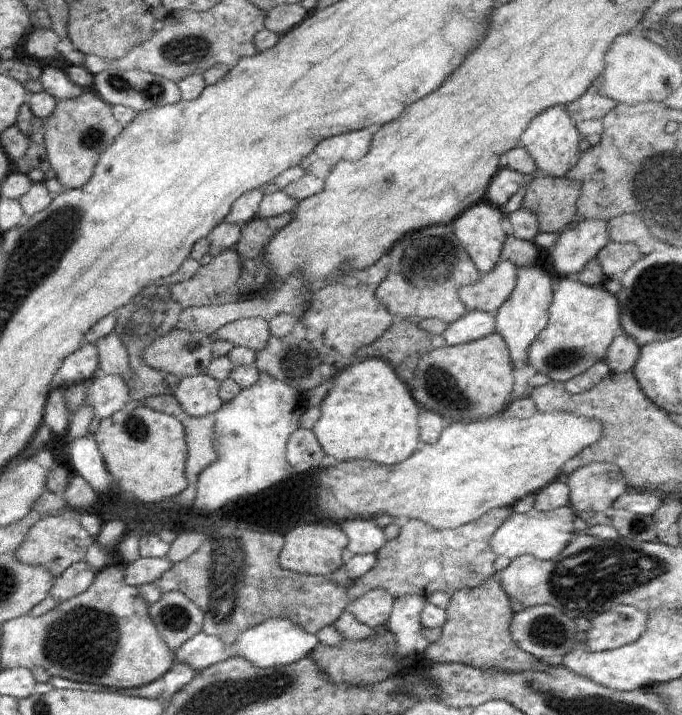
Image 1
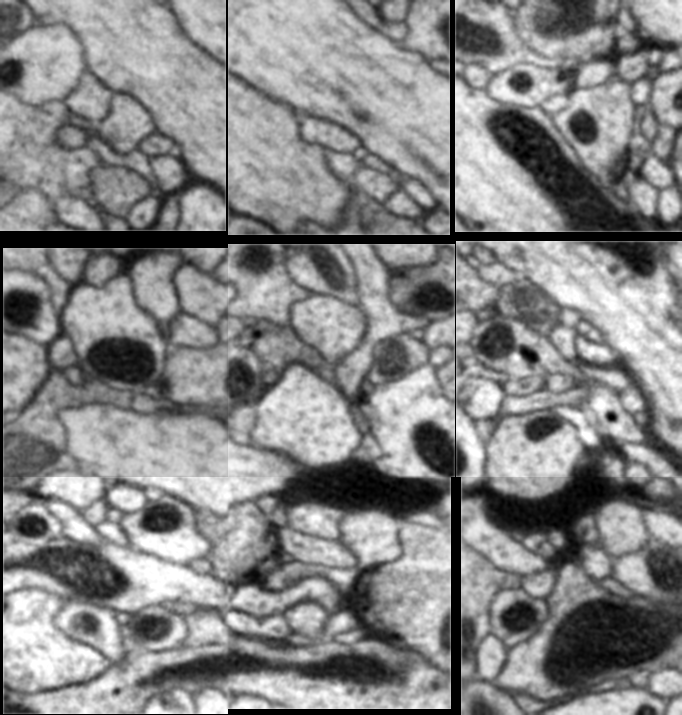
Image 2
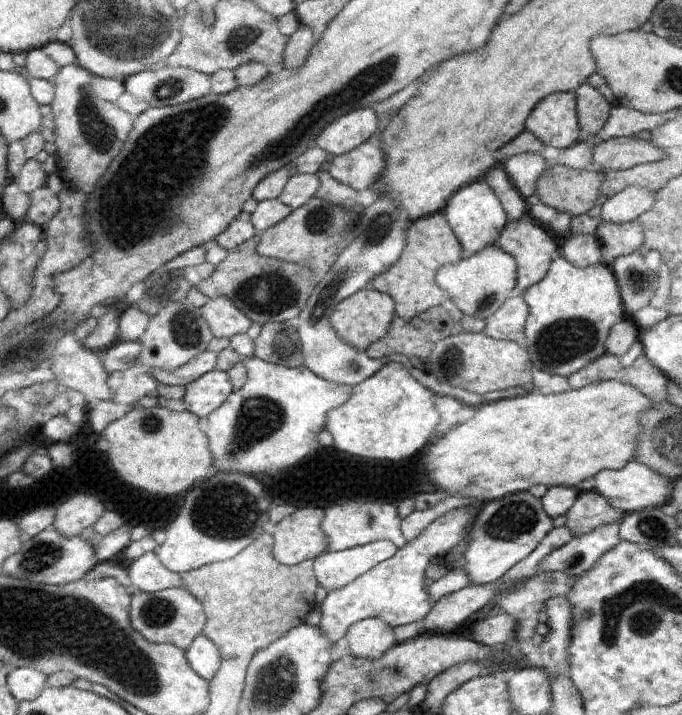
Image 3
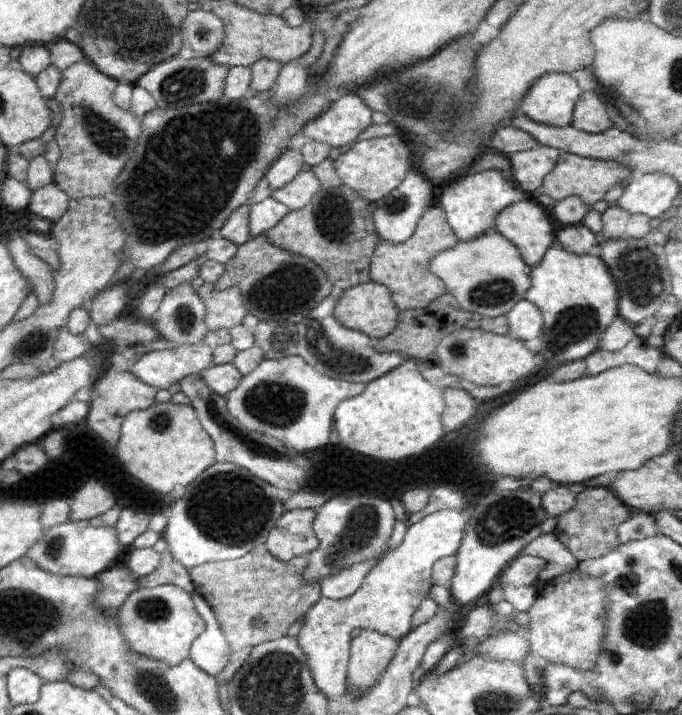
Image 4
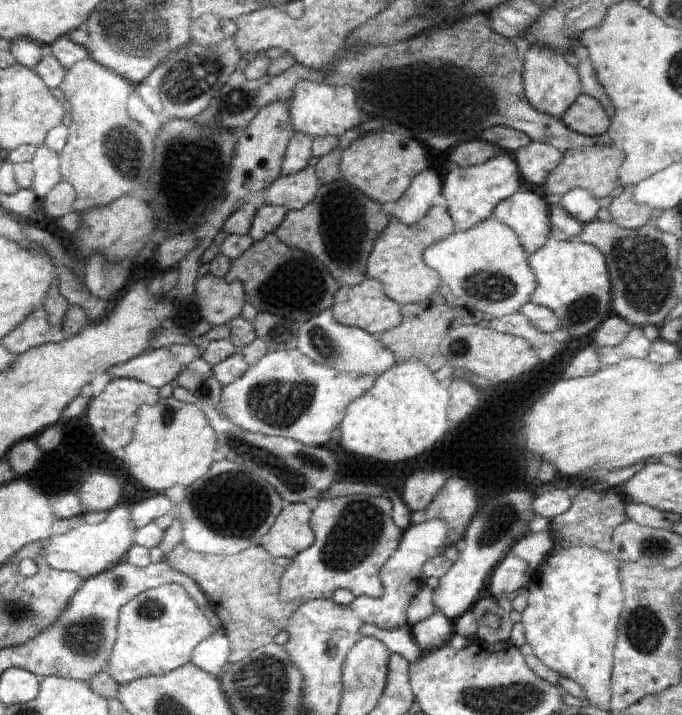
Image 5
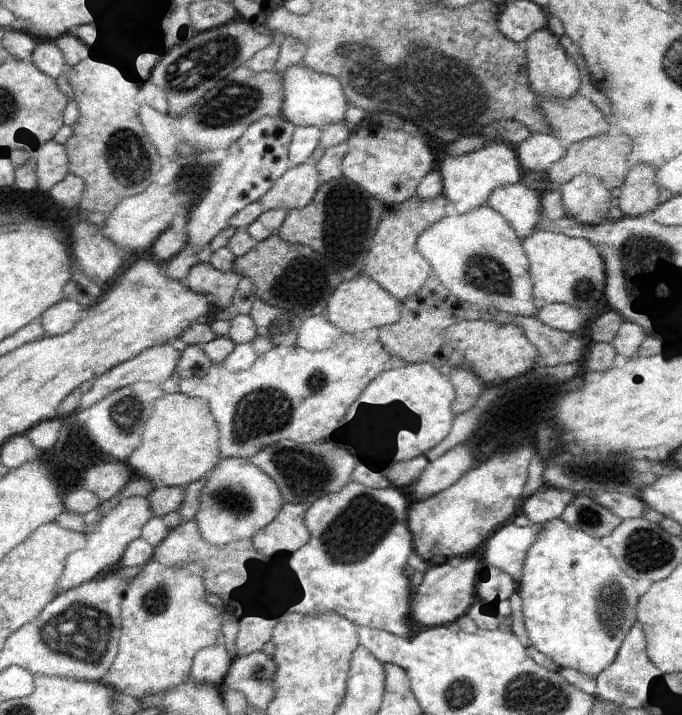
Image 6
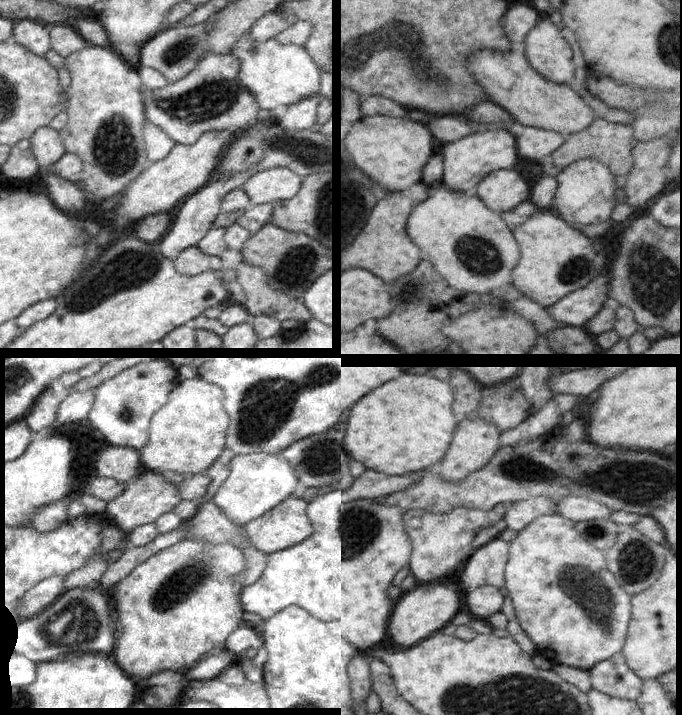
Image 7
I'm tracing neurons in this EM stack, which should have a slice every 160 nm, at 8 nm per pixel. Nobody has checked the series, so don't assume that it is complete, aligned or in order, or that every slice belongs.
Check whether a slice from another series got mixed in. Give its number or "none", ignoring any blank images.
none

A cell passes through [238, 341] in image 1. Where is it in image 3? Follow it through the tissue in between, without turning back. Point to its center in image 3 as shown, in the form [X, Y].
[225, 321]

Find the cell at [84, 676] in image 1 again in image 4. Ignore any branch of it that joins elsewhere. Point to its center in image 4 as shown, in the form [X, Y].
[37, 613]

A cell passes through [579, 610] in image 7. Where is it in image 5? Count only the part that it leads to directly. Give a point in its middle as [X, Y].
[575, 598]

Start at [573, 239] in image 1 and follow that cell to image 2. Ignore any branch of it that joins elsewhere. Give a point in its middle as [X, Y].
[73, 212]

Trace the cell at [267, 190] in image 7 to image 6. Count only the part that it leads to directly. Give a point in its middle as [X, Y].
[297, 188]

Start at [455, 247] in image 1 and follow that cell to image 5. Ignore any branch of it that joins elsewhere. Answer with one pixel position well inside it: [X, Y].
[397, 261]

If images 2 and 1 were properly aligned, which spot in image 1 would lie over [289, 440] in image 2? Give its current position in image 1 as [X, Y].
[392, 435]

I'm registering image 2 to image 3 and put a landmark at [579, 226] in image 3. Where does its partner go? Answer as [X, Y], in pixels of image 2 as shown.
[100, 218]

